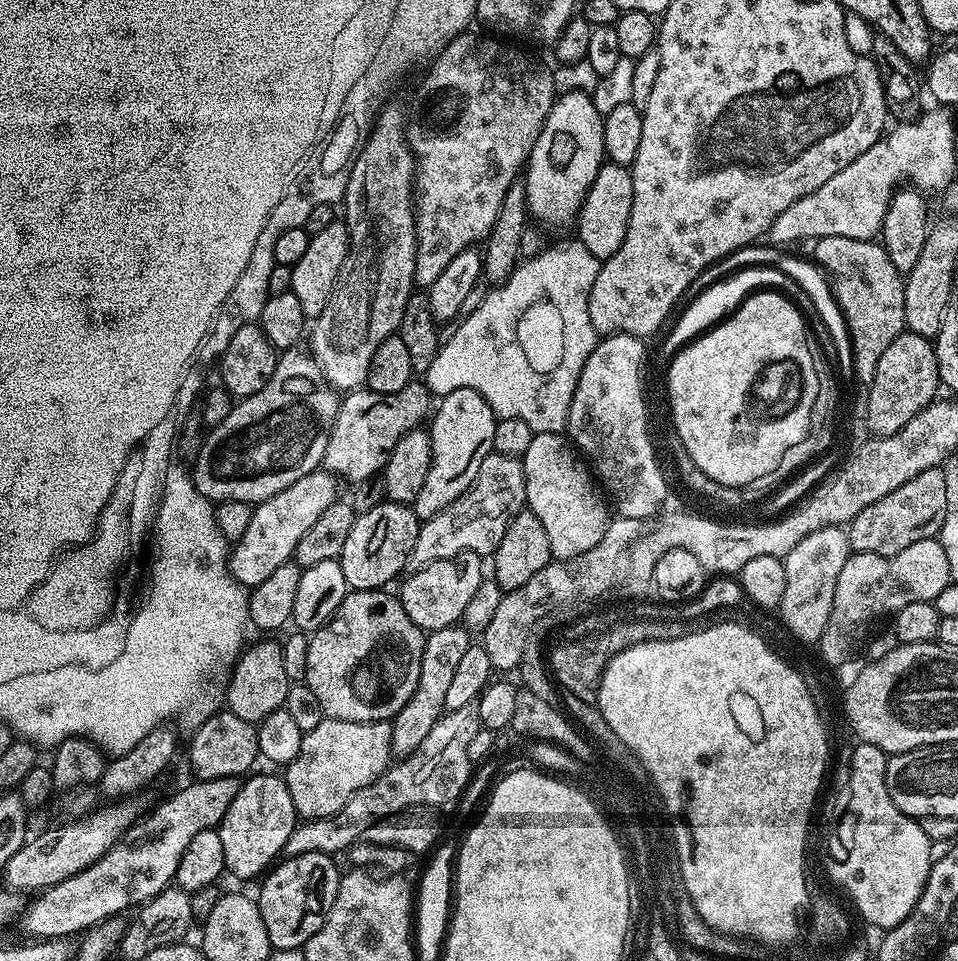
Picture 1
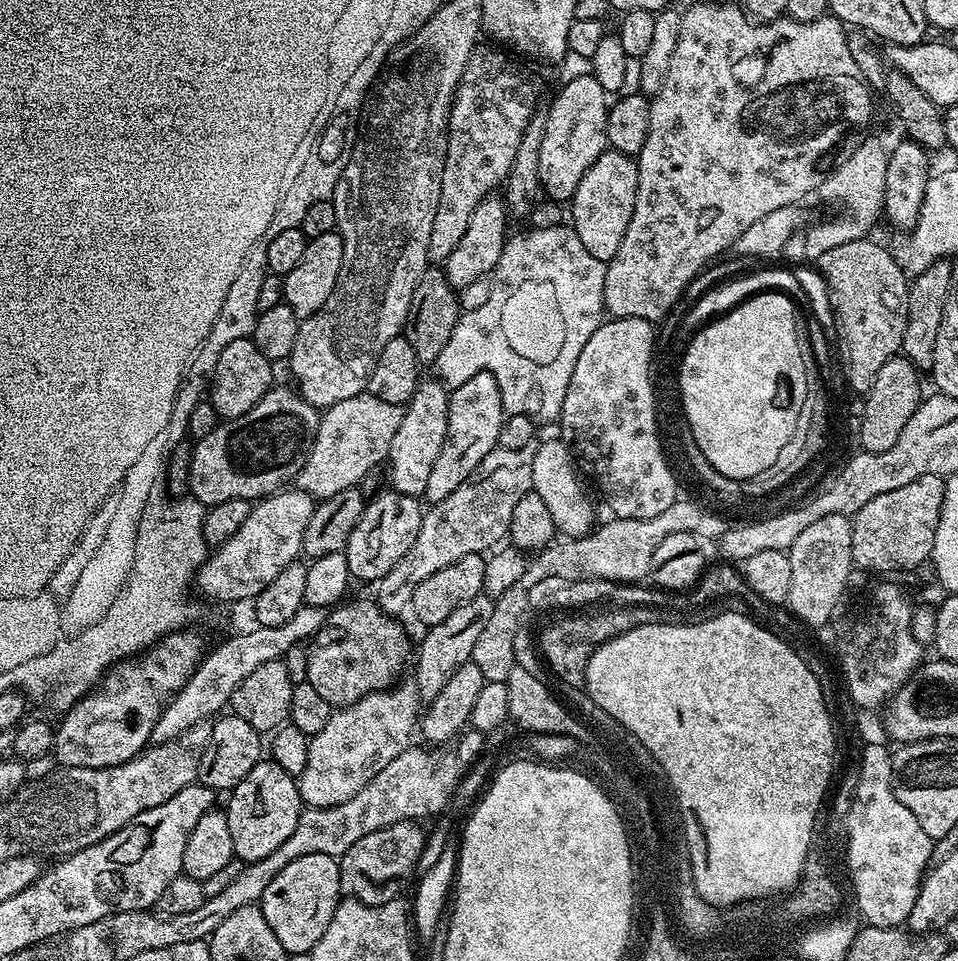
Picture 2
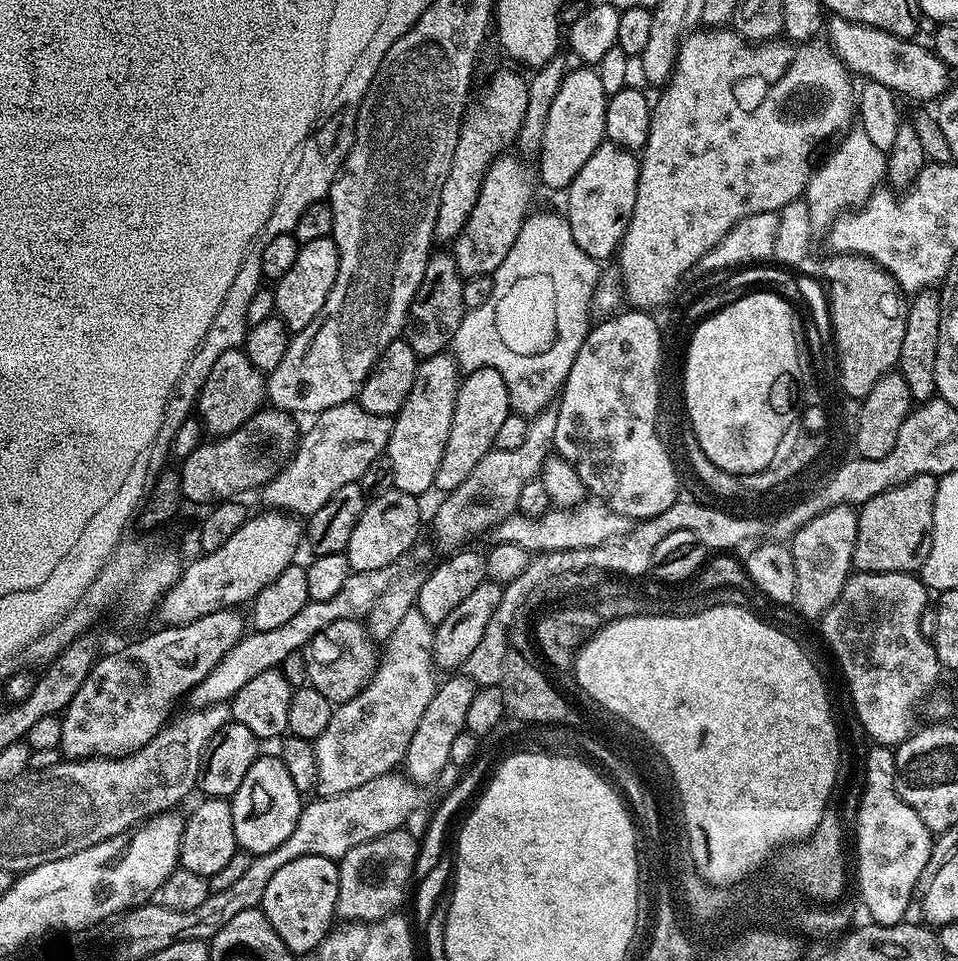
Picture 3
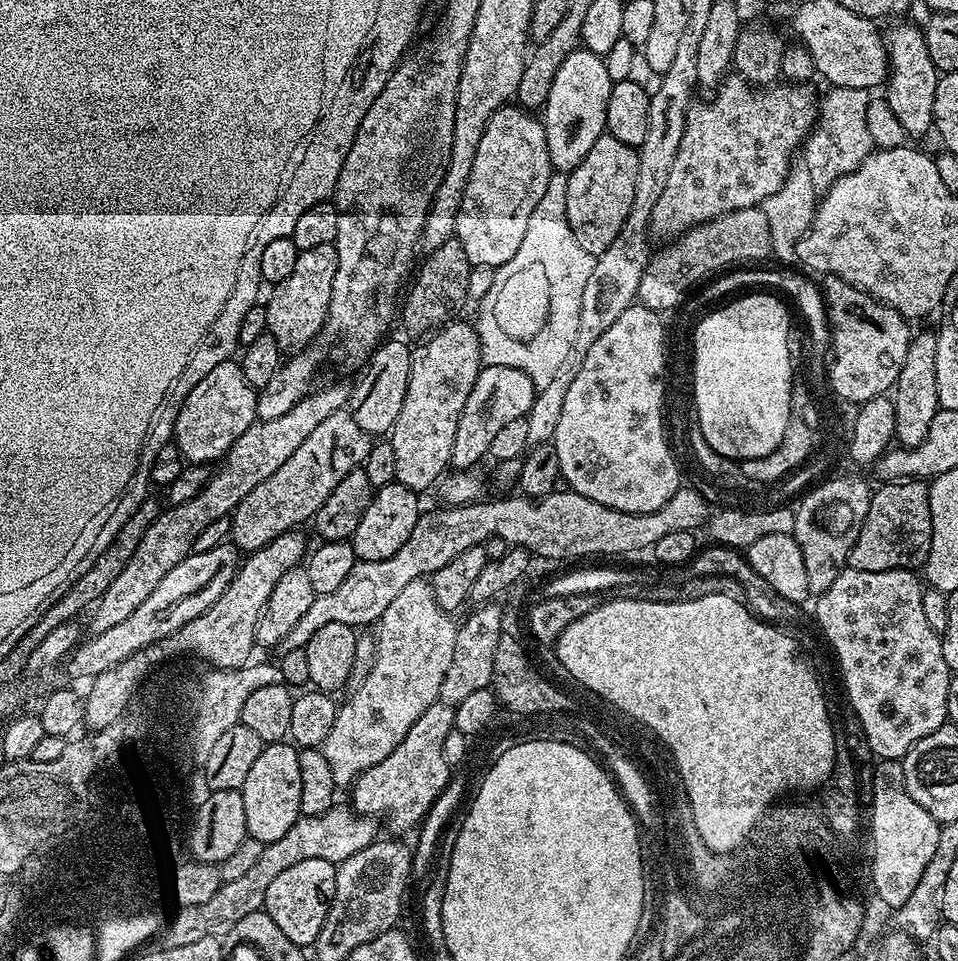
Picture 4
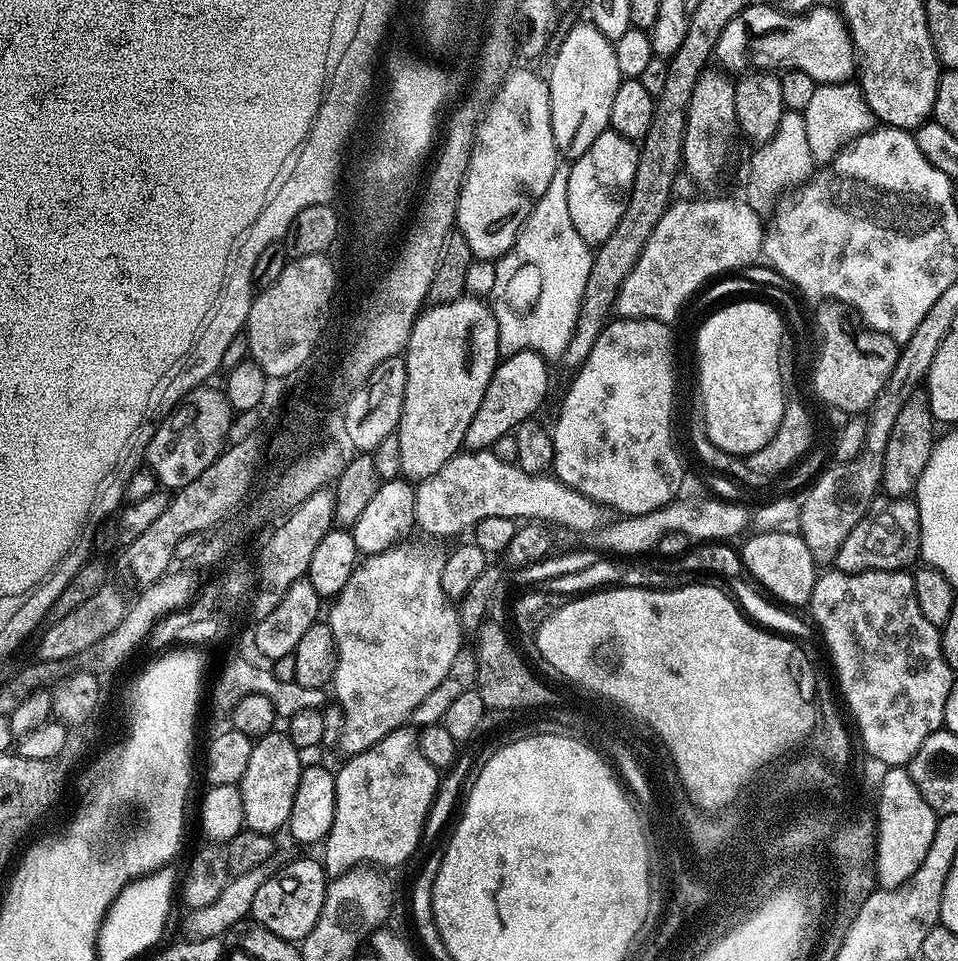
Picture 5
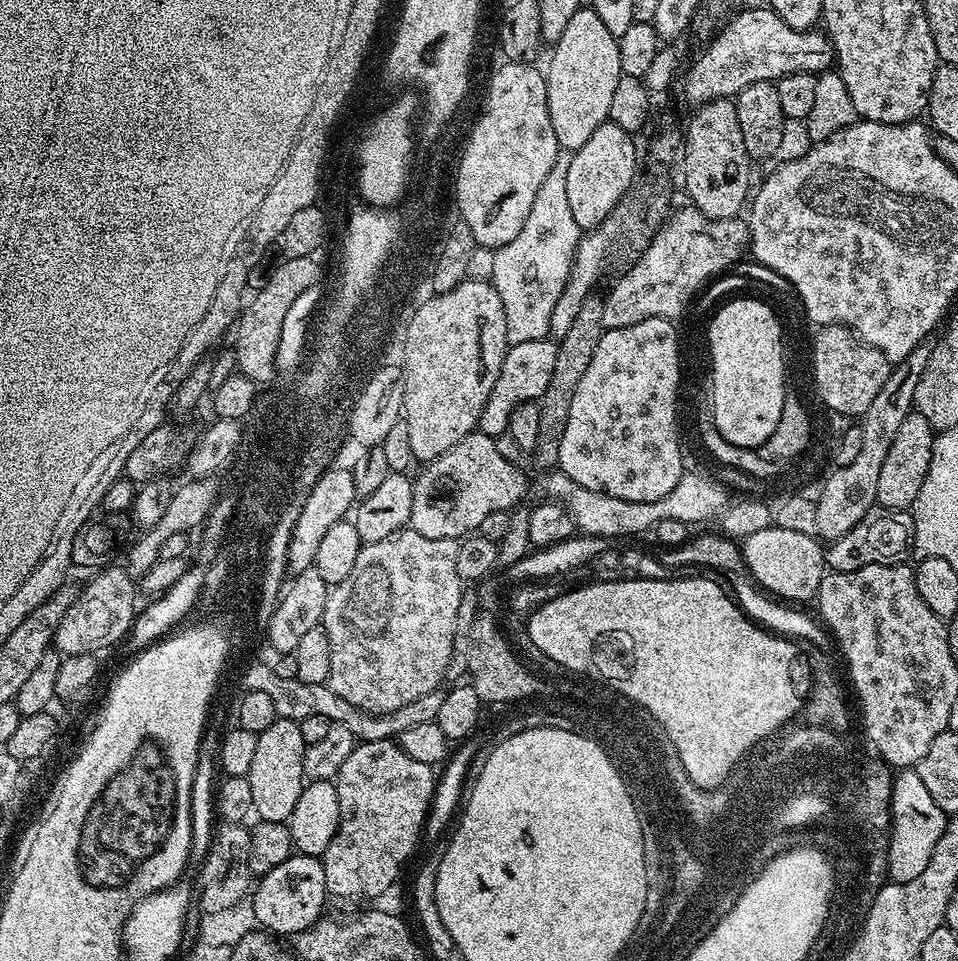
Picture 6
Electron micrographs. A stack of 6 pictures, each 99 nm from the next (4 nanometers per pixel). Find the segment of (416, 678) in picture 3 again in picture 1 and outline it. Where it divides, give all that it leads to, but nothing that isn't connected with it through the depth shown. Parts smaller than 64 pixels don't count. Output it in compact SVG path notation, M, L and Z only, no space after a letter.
M325 718L314 730L304 733L302 746L298 746L298 758L286 765L283 773L286 786L290 790L290 802L294 802L294 810L301 821L317 820L338 814L358 790L370 786L393 763L392 725L387 720L371 720L370 722L346 722Z

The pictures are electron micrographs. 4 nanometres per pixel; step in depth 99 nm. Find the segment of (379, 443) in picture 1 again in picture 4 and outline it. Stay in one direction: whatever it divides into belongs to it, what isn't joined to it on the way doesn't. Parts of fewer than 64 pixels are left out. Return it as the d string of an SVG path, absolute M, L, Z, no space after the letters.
M347 409L330 414L270 478L260 482L239 503L230 517L231 543L239 551L250 553L307 519L313 519L338 482L350 470L363 465L373 443L373 437L354 422Z

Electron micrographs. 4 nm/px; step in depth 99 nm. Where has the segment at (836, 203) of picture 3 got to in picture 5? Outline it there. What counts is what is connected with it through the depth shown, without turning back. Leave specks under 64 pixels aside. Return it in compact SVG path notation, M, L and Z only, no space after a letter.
M854 82L843 84L819 84L803 110L807 141L817 165L831 163L837 154L858 137L864 136L875 127L876 119L872 108L865 100L864 92Z

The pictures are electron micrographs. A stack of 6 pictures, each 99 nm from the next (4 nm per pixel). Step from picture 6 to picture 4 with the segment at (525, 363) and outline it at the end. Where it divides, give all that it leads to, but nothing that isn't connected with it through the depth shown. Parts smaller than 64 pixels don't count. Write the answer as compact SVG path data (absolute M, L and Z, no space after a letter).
M510 366L481 367L474 382L474 390L470 390L470 398L466 398L466 406L462 406L462 414L458 418L454 447L450 449L451 467L456 470L475 469L475 464L488 456L490 441L502 431L502 426L514 422L514 418L525 418L528 415L537 391L530 378L522 374L522 370L514 370Z

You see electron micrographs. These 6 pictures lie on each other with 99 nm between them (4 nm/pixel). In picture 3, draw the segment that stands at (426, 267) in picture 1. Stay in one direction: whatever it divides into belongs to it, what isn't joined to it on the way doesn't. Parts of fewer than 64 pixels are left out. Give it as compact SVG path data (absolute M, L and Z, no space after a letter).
M500 72L493 78L484 94L476 117L465 119L458 138L458 150L454 150L454 162L450 166L450 174L446 174L446 182L442 184L442 198L438 202L438 218L436 219L435 239L455 241L470 218L470 210L474 210L474 202L478 202L480 187L492 161L505 151L508 143L515 141L520 135L522 117L526 114L526 94L528 81L516 72Z

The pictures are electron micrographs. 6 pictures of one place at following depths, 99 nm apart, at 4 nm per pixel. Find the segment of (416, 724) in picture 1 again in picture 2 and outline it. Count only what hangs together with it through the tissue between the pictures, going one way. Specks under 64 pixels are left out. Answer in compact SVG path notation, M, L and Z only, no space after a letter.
M481 594L466 602L466 606L458 606L454 614L449 614L443 622L433 624L425 631L428 633L420 640L420 661L416 664L414 677L420 689L421 701L438 698L438 693L446 687L446 682L453 676L454 670L471 661L474 642L478 642L478 634L482 634L482 630L490 623L490 614L494 614L493 597Z

